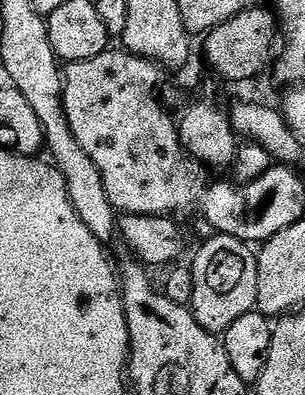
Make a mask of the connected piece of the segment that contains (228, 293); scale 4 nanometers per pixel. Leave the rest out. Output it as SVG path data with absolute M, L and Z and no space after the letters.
M216 234L213 237L213 240L206 241L197 250L196 261L191 261L190 264L194 274L194 298L190 305L190 311L193 318L198 322L198 326L202 326L202 330L213 334L222 334L230 326L234 326L234 322L238 322L238 318L242 318L242 314L251 312L256 307L256 299L258 298L258 256L255 251L251 252L248 249L251 247L243 240L223 234Z

